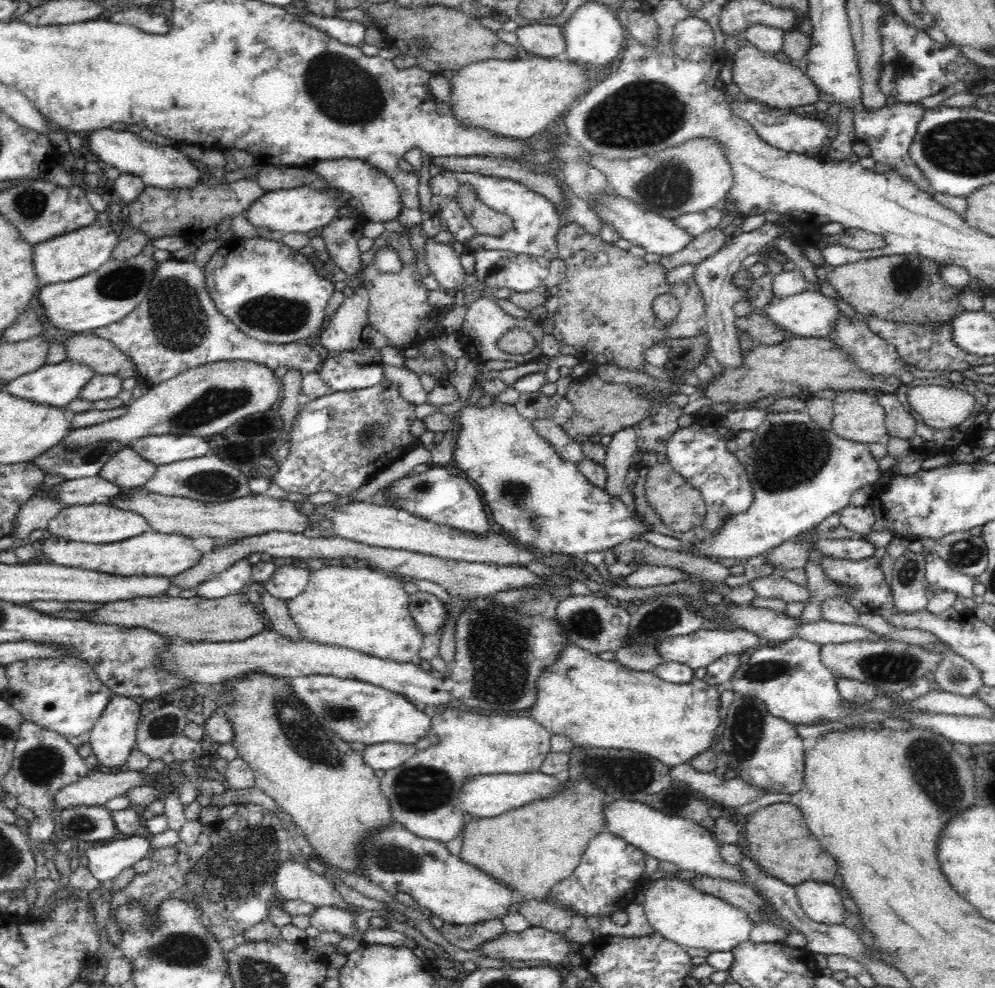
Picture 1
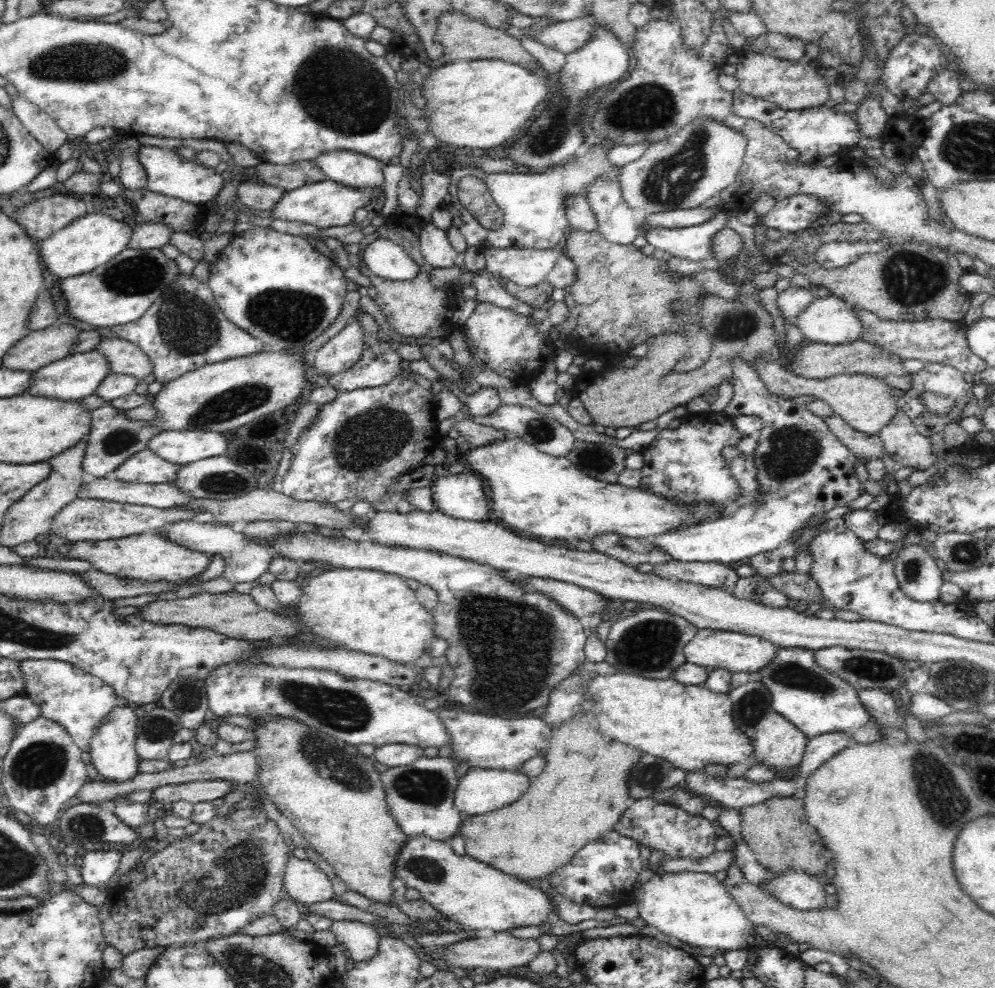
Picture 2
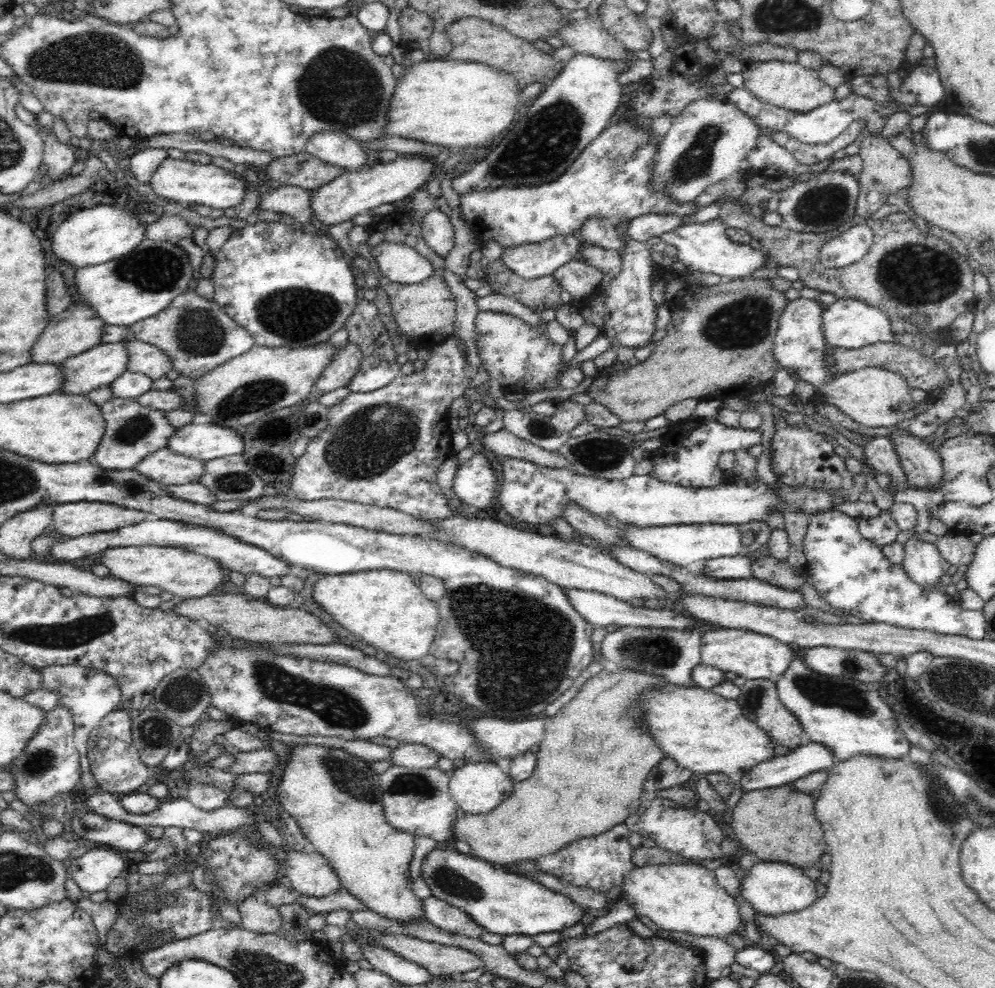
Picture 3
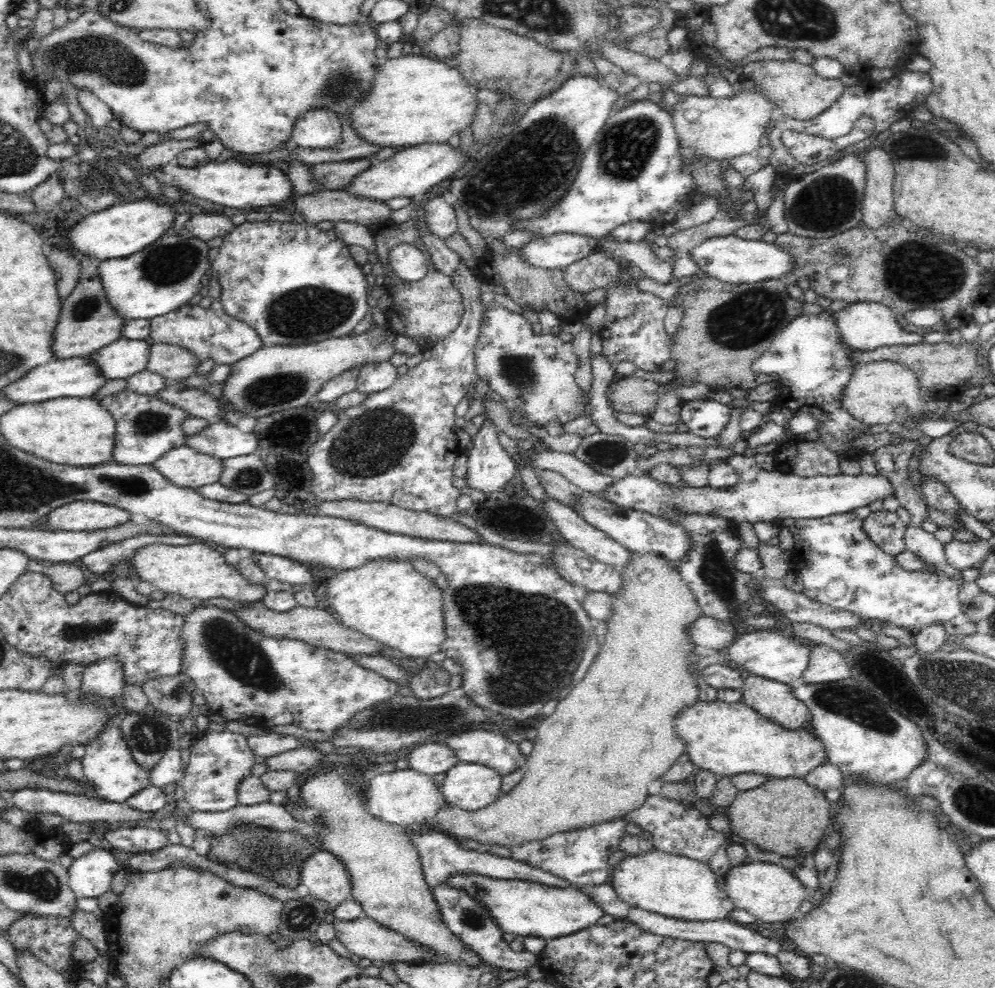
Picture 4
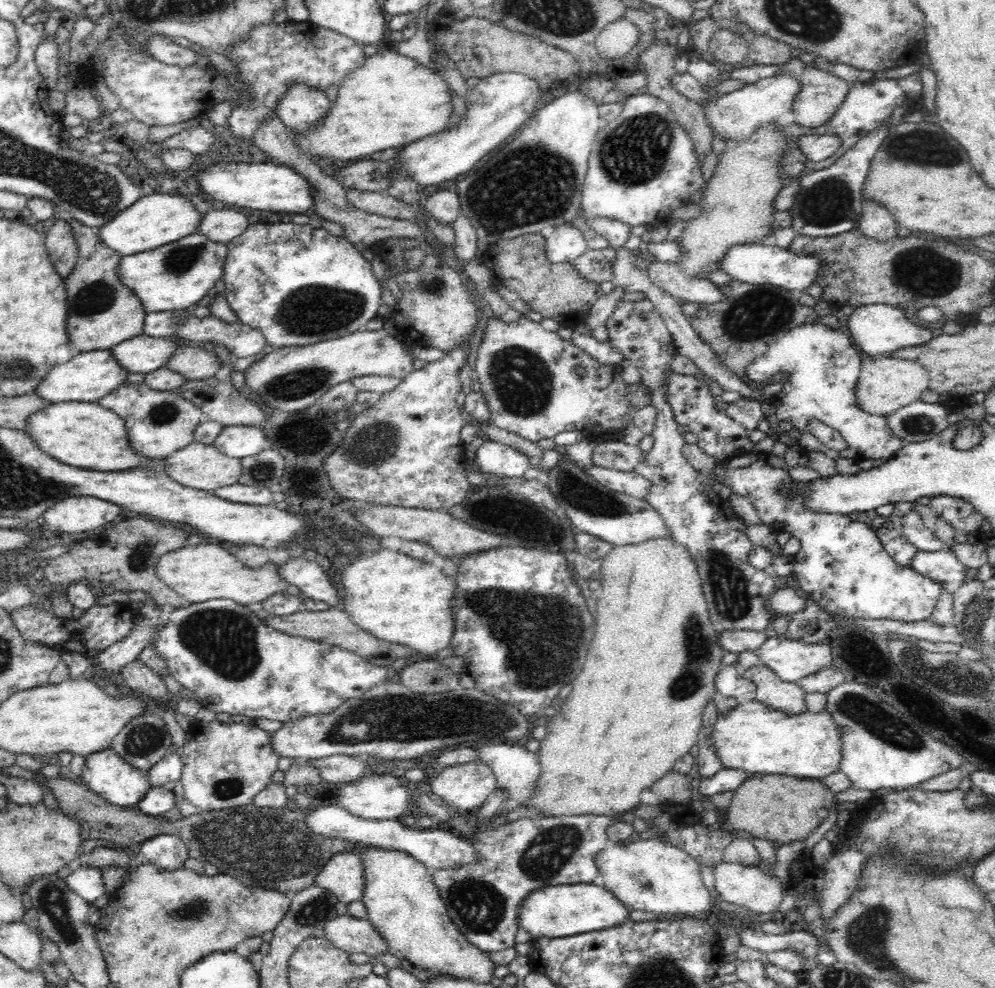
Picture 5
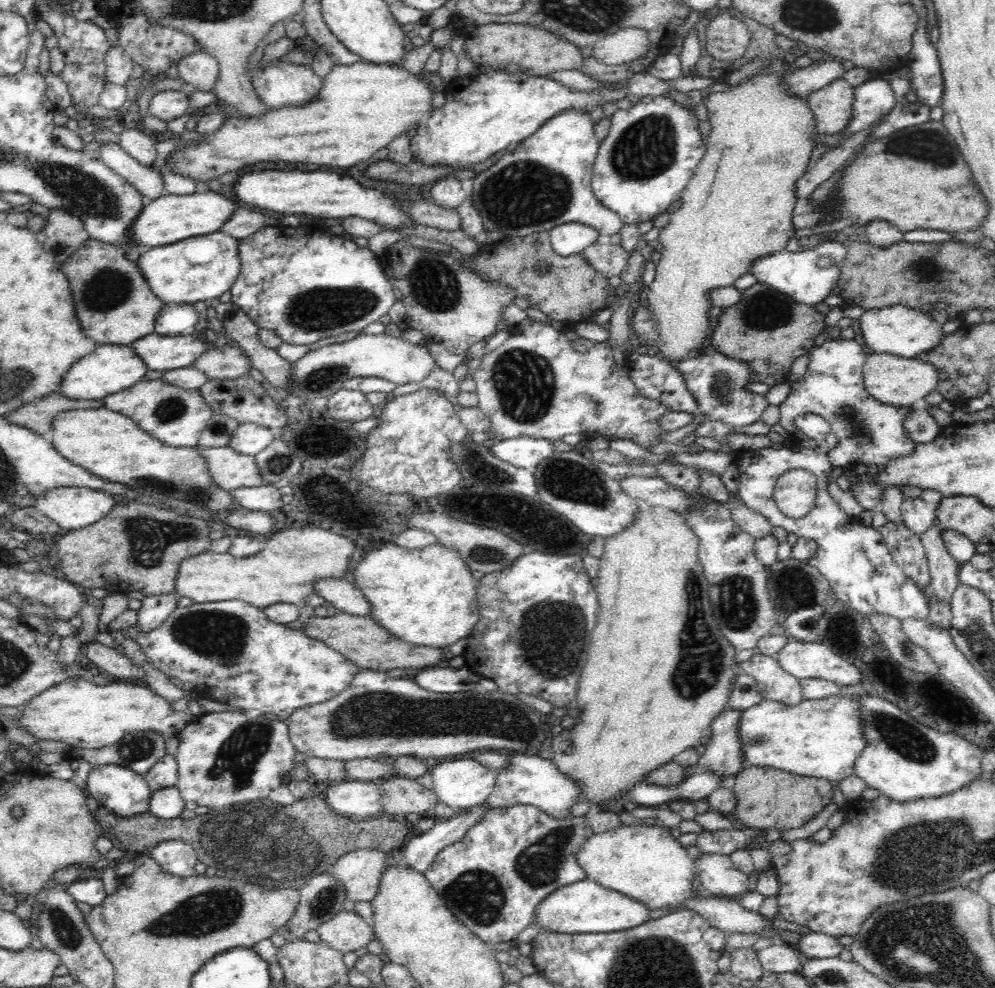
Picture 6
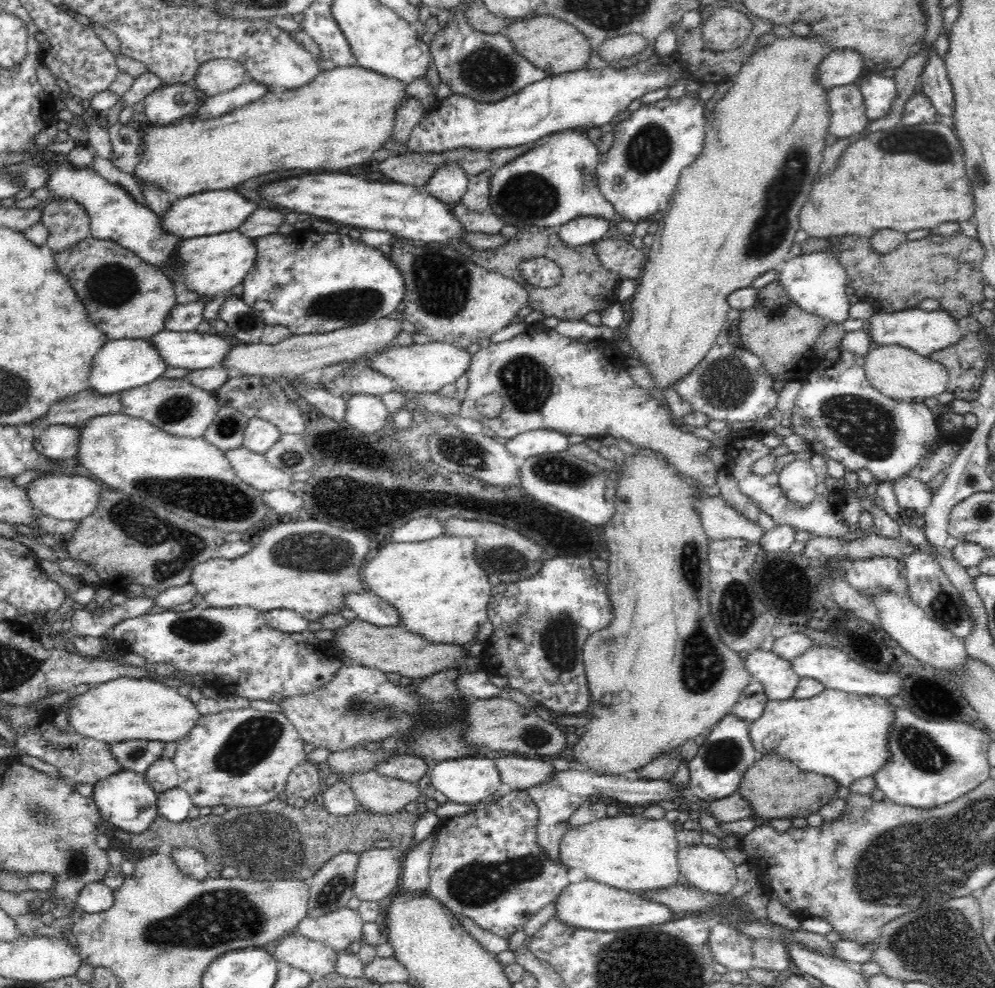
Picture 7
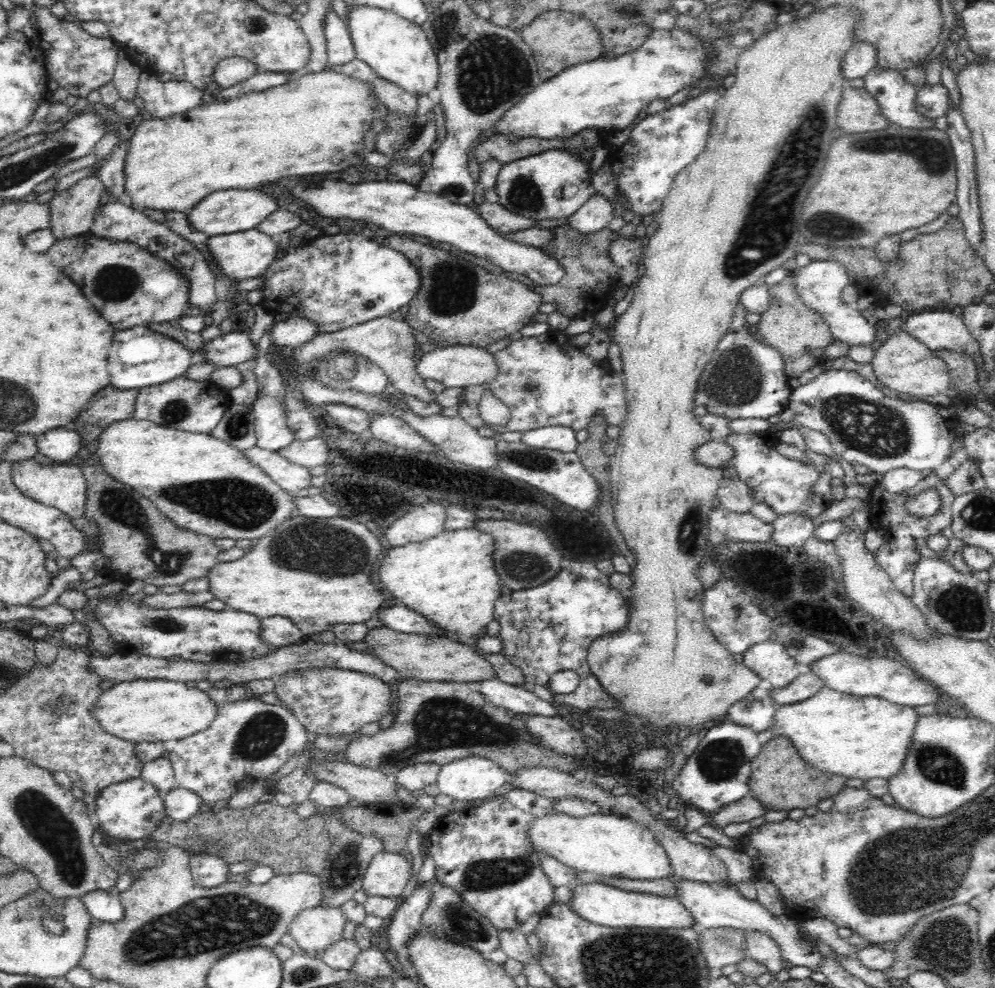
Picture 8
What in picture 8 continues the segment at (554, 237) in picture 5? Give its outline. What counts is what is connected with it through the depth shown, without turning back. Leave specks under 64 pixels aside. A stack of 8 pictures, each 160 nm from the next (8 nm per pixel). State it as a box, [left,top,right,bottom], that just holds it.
[567,194,613,234]

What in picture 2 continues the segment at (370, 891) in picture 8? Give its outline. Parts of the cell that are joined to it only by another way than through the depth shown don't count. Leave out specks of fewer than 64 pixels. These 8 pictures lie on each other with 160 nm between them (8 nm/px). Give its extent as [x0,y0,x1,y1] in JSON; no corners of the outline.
[283,856,334,904]

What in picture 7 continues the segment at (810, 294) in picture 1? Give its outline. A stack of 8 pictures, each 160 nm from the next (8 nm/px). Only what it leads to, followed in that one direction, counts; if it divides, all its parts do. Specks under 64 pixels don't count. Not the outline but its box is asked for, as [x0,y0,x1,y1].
[869,308,964,355]

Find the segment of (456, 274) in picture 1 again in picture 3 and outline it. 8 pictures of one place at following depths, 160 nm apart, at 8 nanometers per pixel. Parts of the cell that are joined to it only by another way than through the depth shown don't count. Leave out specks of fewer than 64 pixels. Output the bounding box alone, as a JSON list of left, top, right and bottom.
[422,208,455,257]

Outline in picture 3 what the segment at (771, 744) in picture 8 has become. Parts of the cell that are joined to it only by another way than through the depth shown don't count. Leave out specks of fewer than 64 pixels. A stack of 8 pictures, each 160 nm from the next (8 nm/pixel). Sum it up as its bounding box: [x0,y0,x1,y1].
[732,784,826,869]

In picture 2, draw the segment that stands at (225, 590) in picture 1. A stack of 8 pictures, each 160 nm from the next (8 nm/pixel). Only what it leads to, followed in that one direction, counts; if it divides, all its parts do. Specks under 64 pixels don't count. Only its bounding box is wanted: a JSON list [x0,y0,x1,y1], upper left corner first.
[162,520,273,586]

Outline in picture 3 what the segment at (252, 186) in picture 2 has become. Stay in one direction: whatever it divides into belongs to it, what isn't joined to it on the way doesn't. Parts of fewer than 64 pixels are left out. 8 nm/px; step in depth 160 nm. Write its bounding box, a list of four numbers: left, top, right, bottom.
[258,185,314,227]

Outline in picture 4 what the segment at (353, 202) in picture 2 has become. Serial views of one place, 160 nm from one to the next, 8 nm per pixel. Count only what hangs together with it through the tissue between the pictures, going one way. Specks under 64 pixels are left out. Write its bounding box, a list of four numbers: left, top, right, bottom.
[343,142,466,202]

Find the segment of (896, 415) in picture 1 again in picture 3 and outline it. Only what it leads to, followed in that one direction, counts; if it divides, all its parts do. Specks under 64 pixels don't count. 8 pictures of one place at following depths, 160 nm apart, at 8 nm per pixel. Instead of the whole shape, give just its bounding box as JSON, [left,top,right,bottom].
[887,429,944,489]

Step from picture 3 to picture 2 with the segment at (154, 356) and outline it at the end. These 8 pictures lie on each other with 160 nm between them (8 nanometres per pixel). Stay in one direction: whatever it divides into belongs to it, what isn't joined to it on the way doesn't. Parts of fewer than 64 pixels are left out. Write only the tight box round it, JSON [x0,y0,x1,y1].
[95,337,152,379]

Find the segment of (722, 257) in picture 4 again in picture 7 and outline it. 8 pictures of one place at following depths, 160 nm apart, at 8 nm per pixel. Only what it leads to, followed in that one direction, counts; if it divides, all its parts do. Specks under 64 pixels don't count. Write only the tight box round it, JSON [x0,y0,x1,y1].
[778,245,850,325]

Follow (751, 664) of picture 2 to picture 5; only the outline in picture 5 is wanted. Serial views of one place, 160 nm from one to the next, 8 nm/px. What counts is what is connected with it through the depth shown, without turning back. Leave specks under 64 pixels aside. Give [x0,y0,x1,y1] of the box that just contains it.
[755,637,834,683]

